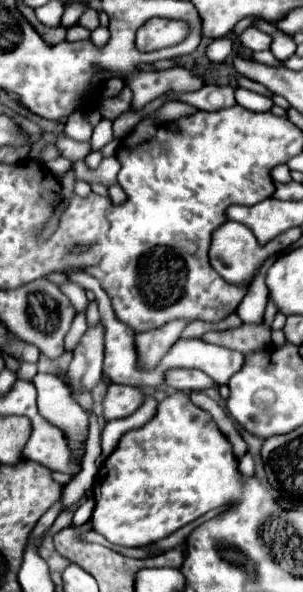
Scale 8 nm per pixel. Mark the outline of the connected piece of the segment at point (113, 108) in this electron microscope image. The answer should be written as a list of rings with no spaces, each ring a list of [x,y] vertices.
[[[126,86],[118,98],[106,98],[102,102],[100,114],[108,120],[114,120],[116,116],[120,116],[120,112],[130,110],[130,104],[132,104],[132,90]]]

